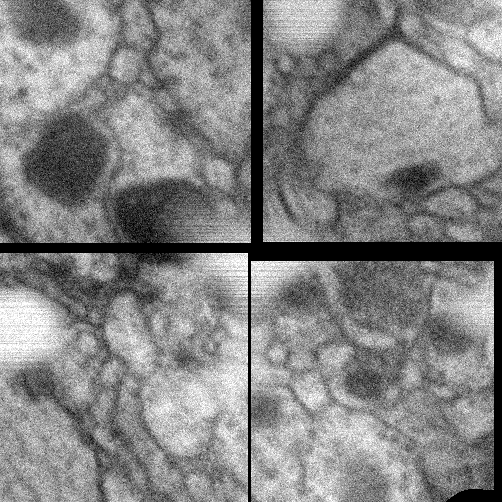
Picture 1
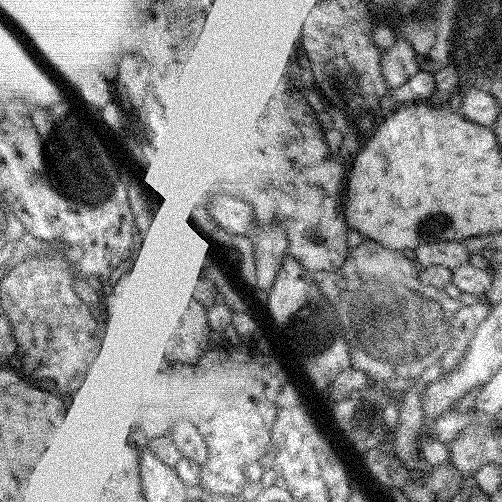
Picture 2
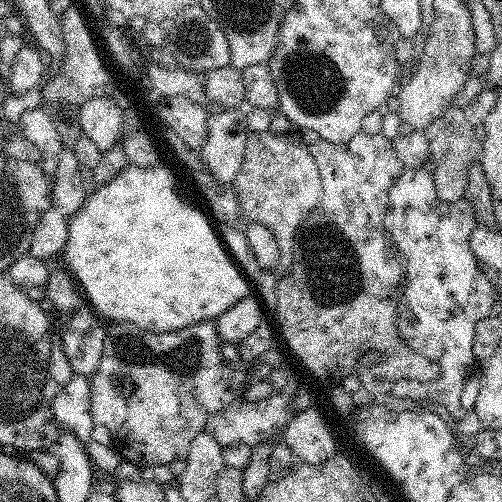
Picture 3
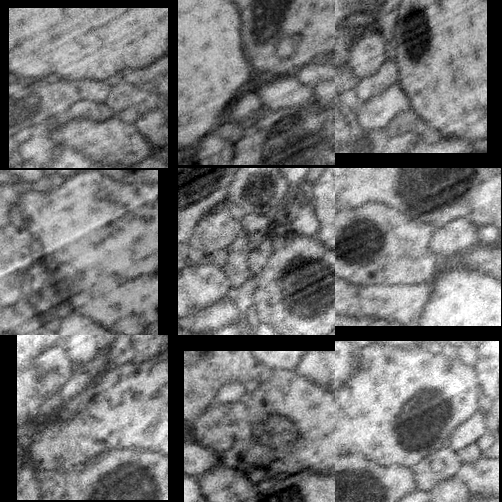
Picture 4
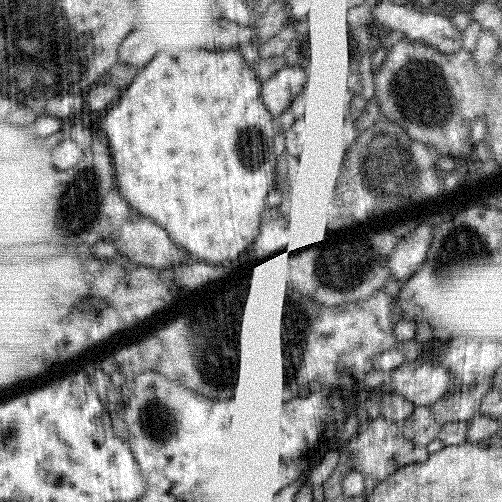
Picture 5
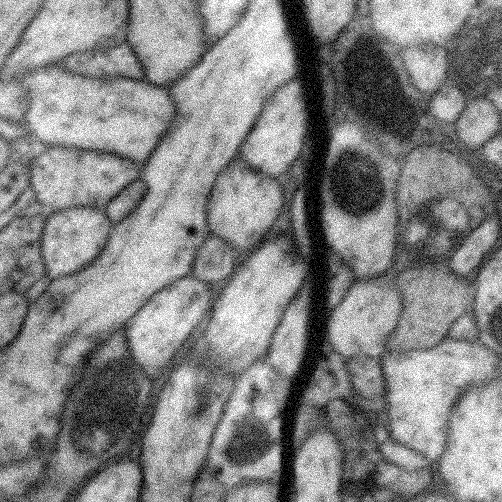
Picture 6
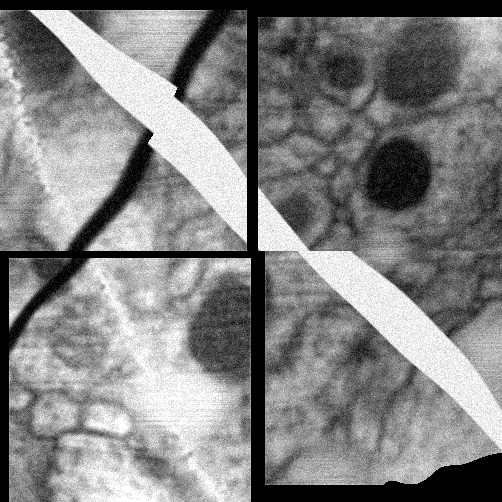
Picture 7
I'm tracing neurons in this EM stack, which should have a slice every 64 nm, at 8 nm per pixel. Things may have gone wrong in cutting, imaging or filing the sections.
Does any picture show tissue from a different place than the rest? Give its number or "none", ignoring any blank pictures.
6

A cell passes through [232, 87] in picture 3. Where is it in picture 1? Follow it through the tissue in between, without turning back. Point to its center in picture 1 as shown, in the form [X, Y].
[334, 358]

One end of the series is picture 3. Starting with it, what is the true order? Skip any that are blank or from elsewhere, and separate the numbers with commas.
3, 7, 4, 5, 1, 2

